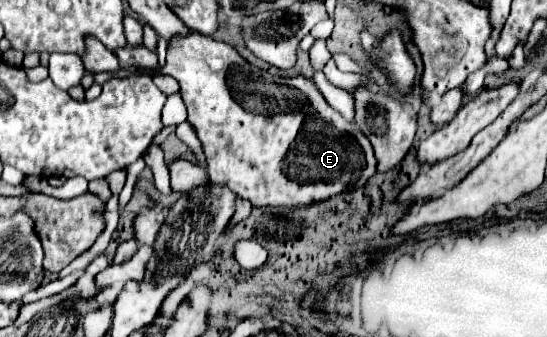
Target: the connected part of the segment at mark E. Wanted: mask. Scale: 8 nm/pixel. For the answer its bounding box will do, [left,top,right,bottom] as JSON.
[152,32,377,206]

